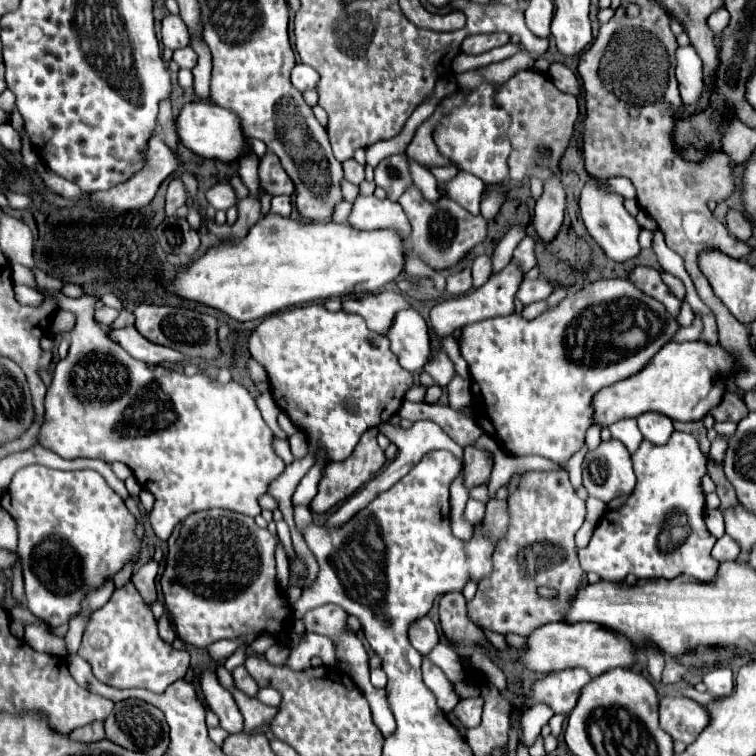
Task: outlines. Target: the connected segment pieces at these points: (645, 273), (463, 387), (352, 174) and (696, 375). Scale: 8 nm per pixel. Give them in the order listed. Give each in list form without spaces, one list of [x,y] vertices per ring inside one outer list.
[[[638,264],[638,266],[634,266],[632,272],[630,272],[630,282],[632,282],[638,290],[642,290],[644,294],[648,294],[650,298],[662,302],[662,304],[666,306],[666,312],[668,312],[670,316],[674,316],[674,318],[678,316],[680,306],[682,306],[682,300],[678,300],[678,298],[668,290],[668,286],[662,282],[658,270],[654,270],[654,268],[650,268],[650,266]]]
[[[456,376],[448,384],[448,406],[454,410],[462,410],[470,406],[470,382],[462,376]]]
[[[354,158],[342,162],[342,168],[344,168],[344,178],[352,184],[360,184],[364,180],[364,166],[358,164]]]
[[[700,340],[682,344],[668,342],[648,360],[640,372],[594,394],[592,424],[608,428],[622,418],[636,418],[646,412],[660,412],[678,422],[702,420],[702,416],[706,416],[708,410],[722,400],[724,386],[714,382],[714,374],[722,372],[726,376],[730,366],[732,362],[720,344],[708,346]]]

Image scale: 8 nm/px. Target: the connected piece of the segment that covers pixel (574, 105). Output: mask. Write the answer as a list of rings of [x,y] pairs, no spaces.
[[[518,70],[496,92],[496,104],[510,116],[508,140],[512,152],[508,156],[510,178],[522,182],[524,178],[540,178],[542,182],[558,176],[560,162],[566,156],[570,138],[574,132],[574,120],[578,116],[578,100],[572,94],[560,92],[550,76],[538,70]]]

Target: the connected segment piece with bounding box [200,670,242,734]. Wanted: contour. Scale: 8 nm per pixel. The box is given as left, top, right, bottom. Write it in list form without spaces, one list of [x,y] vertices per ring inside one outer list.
[[[202,670],[200,690],[206,706],[220,718],[220,726],[230,734],[242,732],[242,714],[234,702],[234,696],[220,684],[214,670]]]

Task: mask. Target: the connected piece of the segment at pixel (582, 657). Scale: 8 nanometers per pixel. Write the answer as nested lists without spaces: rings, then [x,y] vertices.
[[[550,622],[526,636],[526,644],[518,652],[518,662],[538,674],[548,674],[554,670],[584,666],[590,676],[600,676],[606,670],[618,668],[618,666],[632,666],[634,664],[634,650],[632,644],[616,632],[610,632],[608,628],[600,628],[594,622],[578,622],[578,624],[566,624],[566,622]]]

